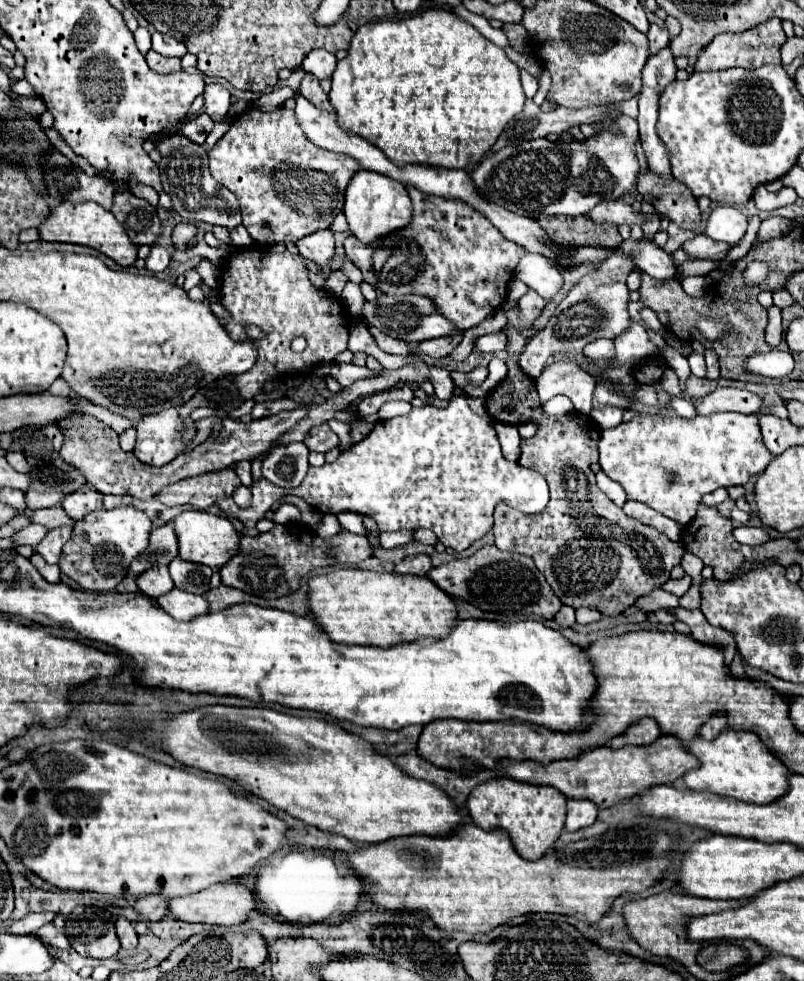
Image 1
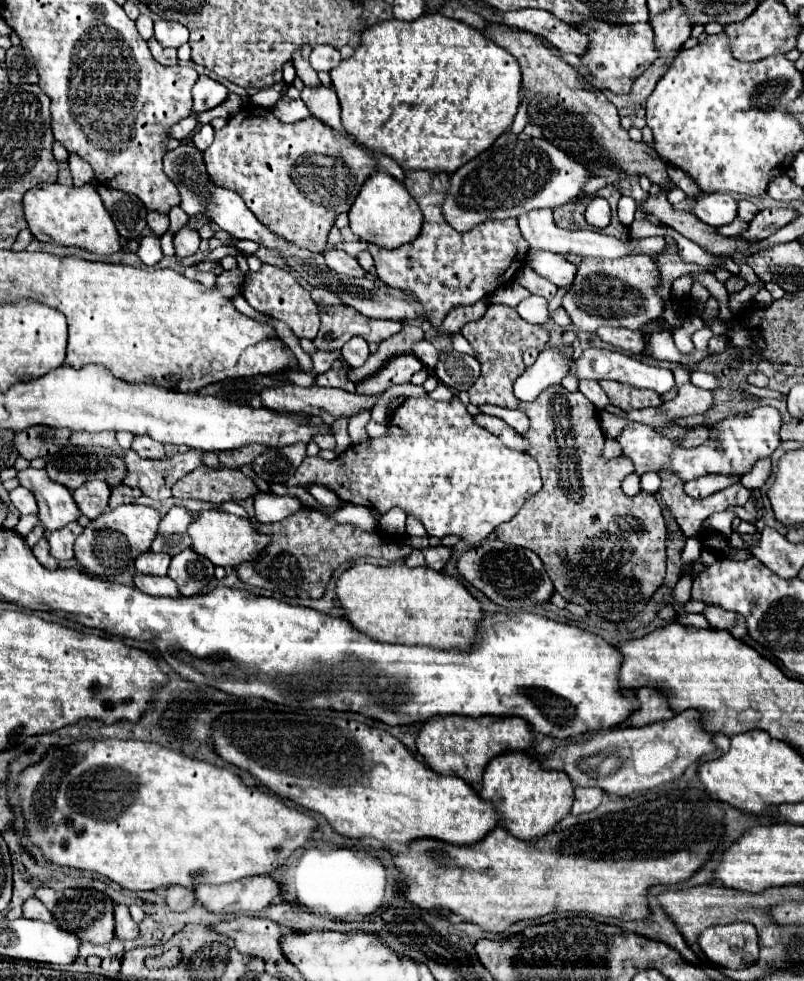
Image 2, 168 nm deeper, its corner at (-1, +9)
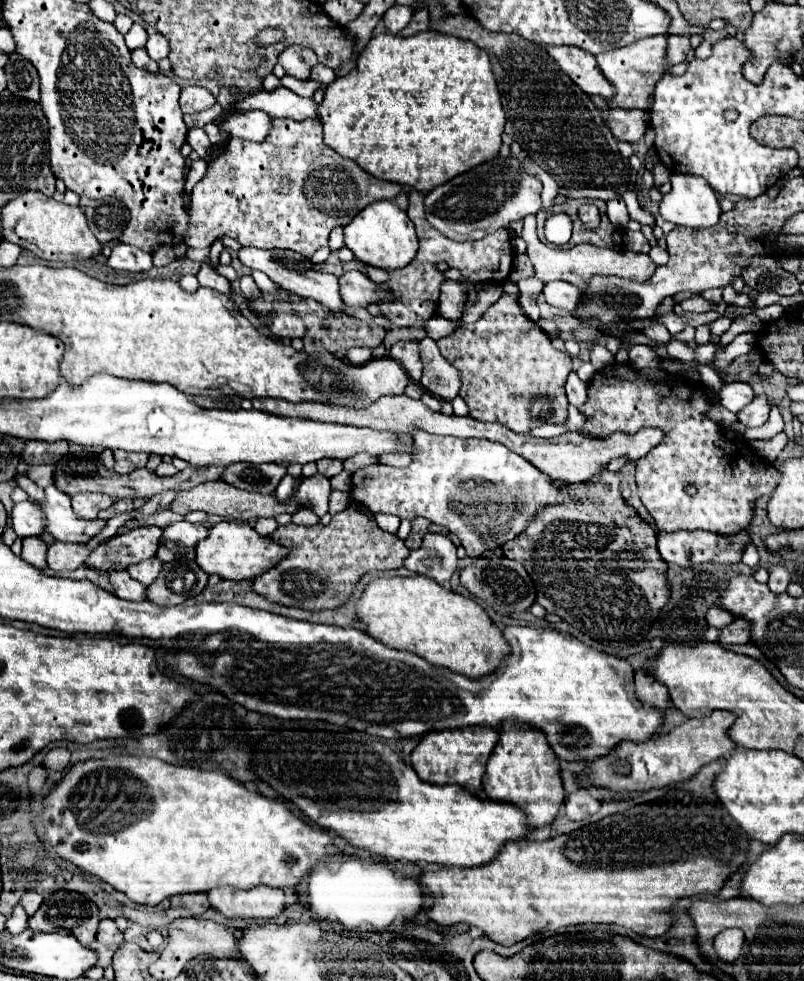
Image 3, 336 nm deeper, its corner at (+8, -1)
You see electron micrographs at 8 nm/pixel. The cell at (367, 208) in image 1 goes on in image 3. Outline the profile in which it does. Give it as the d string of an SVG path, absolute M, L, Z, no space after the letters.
M376 200L358 212L352 222L344 226L344 242L354 252L356 260L384 270L408 264L418 250L418 238L412 220L392 200Z

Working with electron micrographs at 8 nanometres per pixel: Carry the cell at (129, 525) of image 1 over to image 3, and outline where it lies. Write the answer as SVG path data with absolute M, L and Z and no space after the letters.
M140 526L124 532L122 536L116 534L100 542L86 558L84 566L96 572L126 570L130 564L138 564L152 558L156 554L160 536L162 530L158 526Z

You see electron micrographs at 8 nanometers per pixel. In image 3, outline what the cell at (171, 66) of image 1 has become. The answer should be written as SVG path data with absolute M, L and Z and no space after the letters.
M146 48L134 50L134 52L132 52L132 62L134 62L138 68L144 68L144 70L148 70L148 72L158 72L158 70L160 70L158 64L148 56Z

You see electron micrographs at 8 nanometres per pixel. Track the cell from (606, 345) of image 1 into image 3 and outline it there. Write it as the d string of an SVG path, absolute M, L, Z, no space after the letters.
M636 344L630 348L630 364L634 368L644 368L644 366L658 366L660 358L654 354L654 350L650 346L642 346L642 344Z

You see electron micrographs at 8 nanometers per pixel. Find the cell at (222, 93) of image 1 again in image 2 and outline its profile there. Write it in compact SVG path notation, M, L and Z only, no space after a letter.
M199 76L193 86L193 110L195 112L211 110L211 108L219 106L227 98L227 94L229 94L229 90L221 82L217 82L209 76Z

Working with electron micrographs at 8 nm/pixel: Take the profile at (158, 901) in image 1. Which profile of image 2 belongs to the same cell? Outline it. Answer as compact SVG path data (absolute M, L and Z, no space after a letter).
M171 886L165 890L165 902L171 910L189 910L197 898L195 898L195 892L189 890L189 888L183 888L183 886Z

